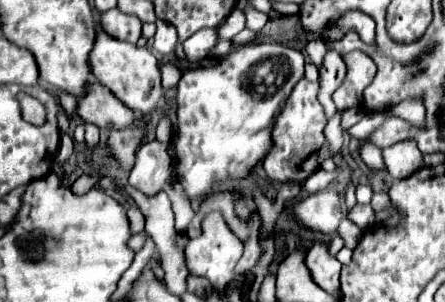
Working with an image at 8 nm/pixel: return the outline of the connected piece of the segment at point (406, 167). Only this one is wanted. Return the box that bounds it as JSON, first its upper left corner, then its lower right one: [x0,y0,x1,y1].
[383,139,423,179]

